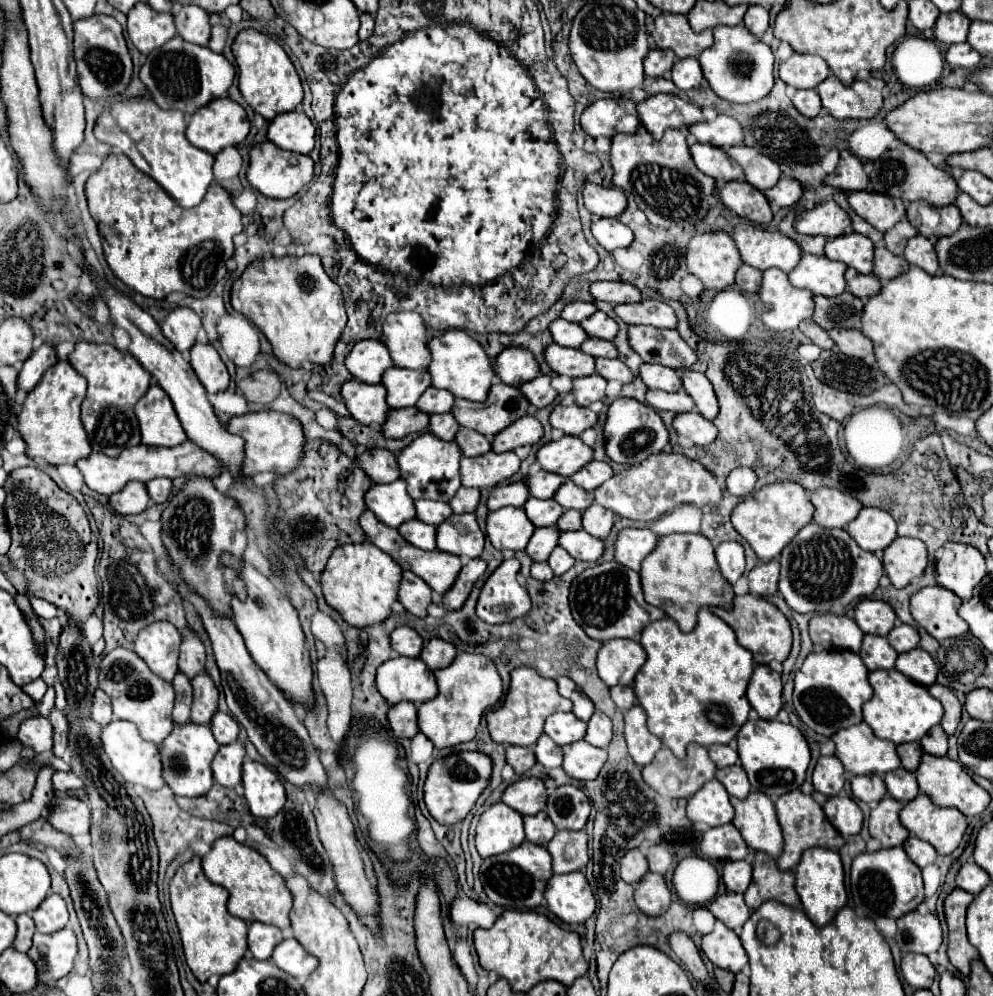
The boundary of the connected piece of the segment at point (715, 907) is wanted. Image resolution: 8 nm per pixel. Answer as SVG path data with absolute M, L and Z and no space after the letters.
M735 892L713 898L707 904L707 908L717 920L721 920L725 926L733 928L735 932L739 932L741 926L749 918L749 908L747 908L747 904L743 900L743 894L735 894Z

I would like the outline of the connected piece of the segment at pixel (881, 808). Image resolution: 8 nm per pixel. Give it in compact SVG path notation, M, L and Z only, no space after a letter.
M885 796L869 816L869 832L873 838L877 838L883 848L895 848L903 846L909 838L909 830L901 824L899 812L903 808L903 802L893 800L891 796Z

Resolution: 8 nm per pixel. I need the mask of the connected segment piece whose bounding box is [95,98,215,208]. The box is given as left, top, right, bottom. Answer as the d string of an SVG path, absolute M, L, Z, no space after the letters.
M135 98L109 104L97 120L95 136L127 154L131 162L169 192L181 208L195 208L213 182L215 158L189 144L185 138L185 126L183 112L163 110L153 100Z

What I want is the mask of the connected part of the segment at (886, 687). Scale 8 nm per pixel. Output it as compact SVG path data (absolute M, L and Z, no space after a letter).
M877 670L869 674L869 682L875 690L873 698L863 706L863 720L873 728L879 738L891 740L893 744L915 742L921 740L935 724L941 722L945 714L939 700L929 696L929 690L917 682L911 682L901 672L893 670Z

